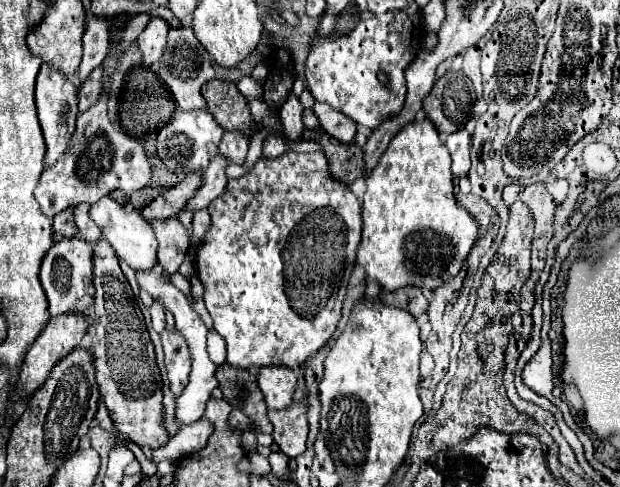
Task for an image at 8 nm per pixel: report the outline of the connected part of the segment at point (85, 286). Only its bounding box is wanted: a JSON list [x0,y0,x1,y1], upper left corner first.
[40,239,94,317]

